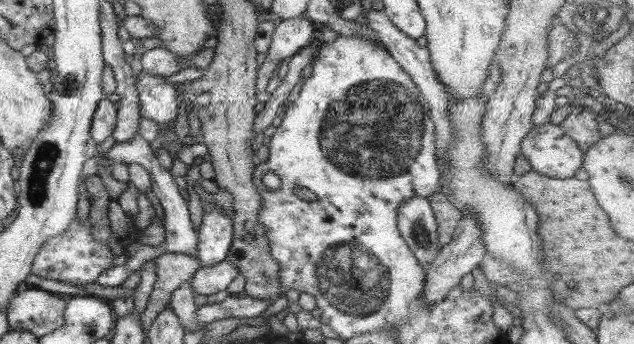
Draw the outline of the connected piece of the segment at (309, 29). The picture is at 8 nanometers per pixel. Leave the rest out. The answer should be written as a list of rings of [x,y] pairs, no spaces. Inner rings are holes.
[[[304,17],[281,20],[272,35],[267,59],[258,67],[257,93],[267,89],[267,83],[277,74],[280,64],[287,57],[293,57],[303,47],[316,40],[317,27]]]

